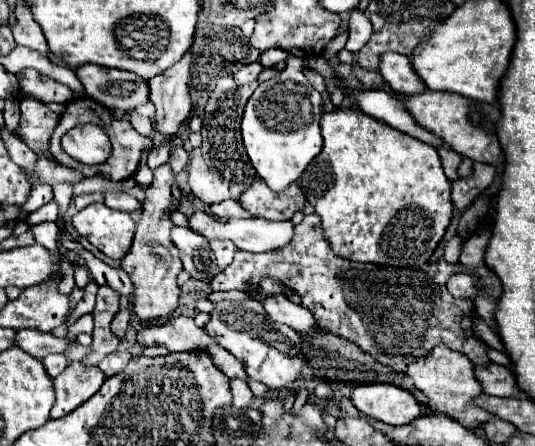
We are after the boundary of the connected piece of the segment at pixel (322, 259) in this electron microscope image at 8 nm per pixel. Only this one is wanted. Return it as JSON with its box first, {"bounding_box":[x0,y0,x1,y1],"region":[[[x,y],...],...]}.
{"bounding_box":[211,211,487,371],"region":[[[307,211],[295,227],[291,243],[267,253],[235,251],[233,263],[211,279],[213,291],[243,291],[247,281],[273,277],[301,297],[305,309],[313,313],[317,325],[329,333],[341,335],[359,345],[365,353],[393,371],[407,371],[407,363],[423,357],[433,345],[443,343],[471,359],[475,365],[487,365],[487,345],[473,333],[473,303],[455,299],[447,291],[447,279],[461,271],[459,263],[449,265],[443,259],[419,269],[393,269],[371,263],[353,263],[337,257],[323,237],[319,215]]]}

